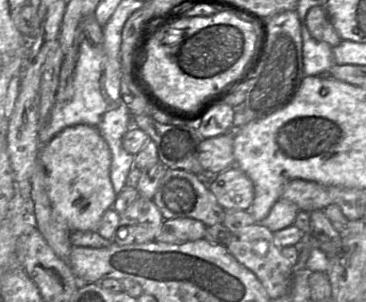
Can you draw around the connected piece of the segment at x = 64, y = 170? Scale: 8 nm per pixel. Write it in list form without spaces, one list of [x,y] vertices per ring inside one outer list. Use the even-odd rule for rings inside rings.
[[[87,124],[66,127],[39,151],[48,176],[49,199],[58,222],[73,231],[96,231],[104,213],[113,207],[116,193],[110,179],[111,152],[99,131]]]

